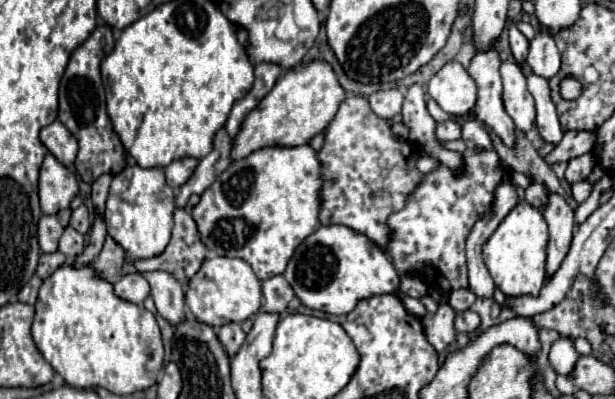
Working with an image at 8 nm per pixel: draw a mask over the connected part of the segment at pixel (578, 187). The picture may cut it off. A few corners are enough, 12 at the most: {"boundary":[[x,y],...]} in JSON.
{"boundary":[[587,181],[573,185],[573,199],[583,203],[591,193]]}

